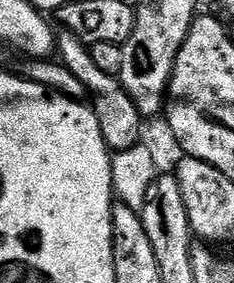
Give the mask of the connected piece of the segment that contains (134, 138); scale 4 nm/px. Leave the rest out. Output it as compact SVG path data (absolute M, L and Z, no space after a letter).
M62 31L57 36L56 55L59 57L60 63L65 64L67 70L71 70L71 74L75 74L75 78L79 78L89 88L91 107L99 118L99 126L103 130L103 138L109 144L110 153L116 154L131 150L132 147L141 143L140 130L143 117L139 114L135 102L131 102L131 98L125 87L121 85L120 79L106 74L95 62L95 58L91 58L89 50L90 45L84 44L74 32Z

